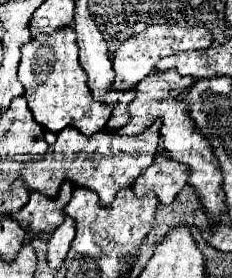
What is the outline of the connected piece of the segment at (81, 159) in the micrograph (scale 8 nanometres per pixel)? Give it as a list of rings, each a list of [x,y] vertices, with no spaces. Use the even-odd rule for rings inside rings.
[[[159,123],[147,129],[137,137],[117,135],[117,133],[95,133],[93,137],[85,137],[73,127],[63,129],[57,135],[57,141],[49,145],[47,153],[39,161],[25,163],[25,169],[17,181],[17,185],[27,187],[29,191],[39,191],[47,197],[57,197],[59,187],[69,181],[77,187],[93,189],[99,195],[99,205],[107,207],[119,189],[131,187],[135,179],[153,163],[157,143],[159,143]]]

